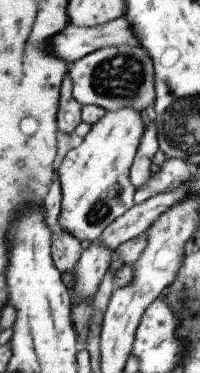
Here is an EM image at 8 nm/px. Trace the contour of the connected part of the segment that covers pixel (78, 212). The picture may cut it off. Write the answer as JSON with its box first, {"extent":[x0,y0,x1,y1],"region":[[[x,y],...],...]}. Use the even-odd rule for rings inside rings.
{"extent":[55,108,144,243],"region":[[[124,108],[106,115],[91,127],[78,147],[71,149],[56,169],[62,188],[60,215],[55,226],[80,243],[95,242],[132,206],[136,188],[130,181],[130,168],[144,131],[140,112]]]}

